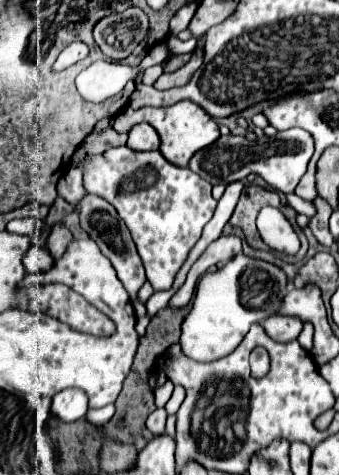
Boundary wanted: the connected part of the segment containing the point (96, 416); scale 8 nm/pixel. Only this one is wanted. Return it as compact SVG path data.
M109 404L100 409L89 409L86 418L95 425L104 425L115 413L115 404Z

